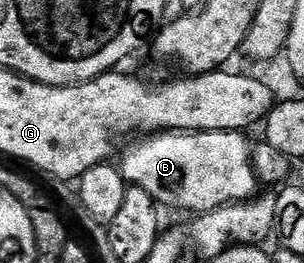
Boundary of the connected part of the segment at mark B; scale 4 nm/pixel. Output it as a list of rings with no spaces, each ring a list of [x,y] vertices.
[[[159,132],[149,138],[139,139],[142,140],[139,144],[134,144],[126,153],[121,153],[122,176],[127,185],[148,190],[155,204],[183,208],[191,214],[214,212],[235,202],[252,201],[260,185],[250,157],[252,144],[244,137],[242,132]]]

